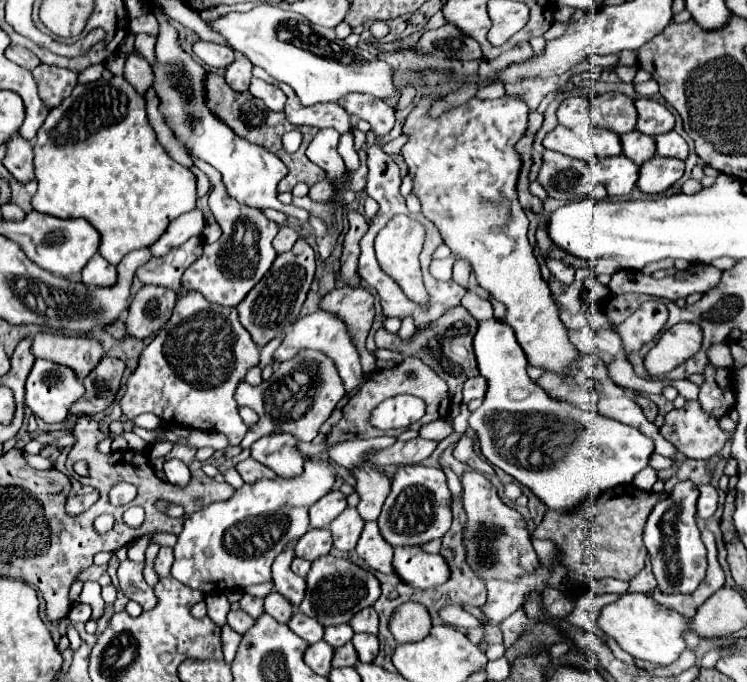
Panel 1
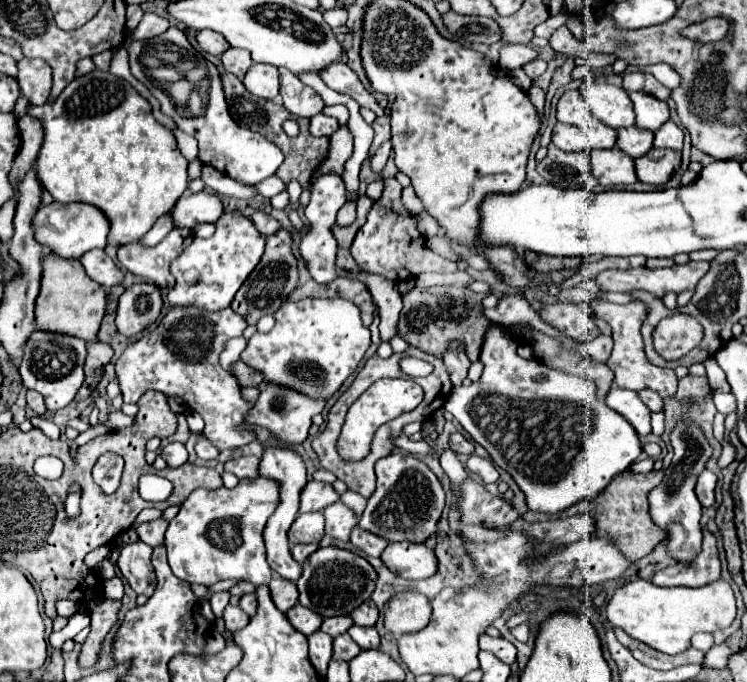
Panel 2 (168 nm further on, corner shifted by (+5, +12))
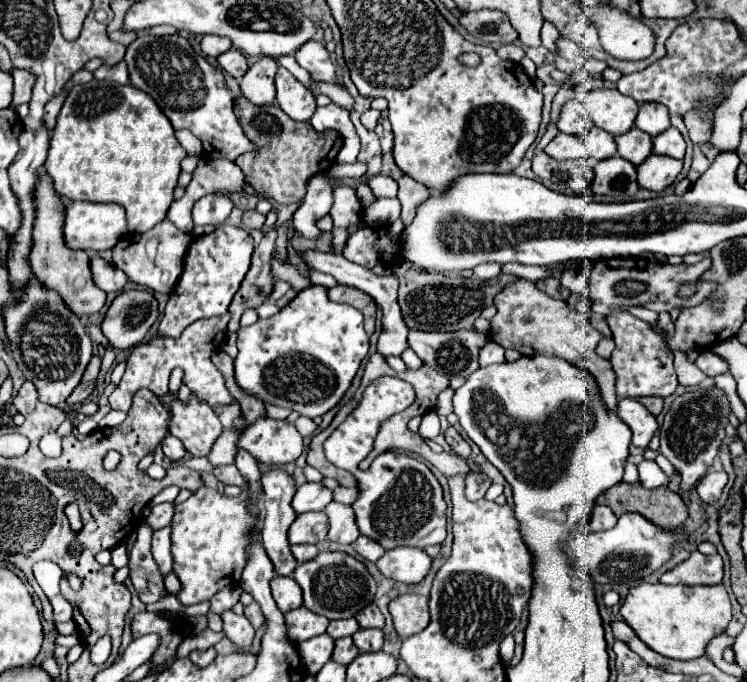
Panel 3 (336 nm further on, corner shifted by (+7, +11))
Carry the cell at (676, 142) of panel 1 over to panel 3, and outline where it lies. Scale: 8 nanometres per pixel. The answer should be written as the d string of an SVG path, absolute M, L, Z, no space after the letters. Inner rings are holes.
M668 127L664 133L654 137L652 143L654 143L652 151L656 155L668 155L674 159L684 159L686 143L684 143L684 137L680 135L680 131L676 127Z

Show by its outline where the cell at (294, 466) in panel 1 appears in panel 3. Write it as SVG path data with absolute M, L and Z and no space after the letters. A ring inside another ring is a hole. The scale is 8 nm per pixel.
M270 469L266 475L262 475L262 489L264 489L264 509L266 509L266 519L262 527L262 541L268 557L274 561L274 569L278 575L292 575L296 569L296 559L290 553L290 543L288 543L288 529L296 519L296 513L292 509L292 497L296 493L296 485L292 475L288 475L282 469Z

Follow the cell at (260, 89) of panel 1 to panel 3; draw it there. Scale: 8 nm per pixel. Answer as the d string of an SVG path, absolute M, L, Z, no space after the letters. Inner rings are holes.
M260 57L256 63L252 63L246 75L240 79L242 95L254 105L272 105L276 69L278 63L272 57Z

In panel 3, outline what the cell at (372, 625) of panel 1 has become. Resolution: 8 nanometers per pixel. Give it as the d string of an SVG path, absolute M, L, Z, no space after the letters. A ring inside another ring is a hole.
M370 603L368 607L364 607L364 609L356 615L356 619L358 619L360 627L378 627L378 629L384 627L384 615L380 613L380 609L378 609L374 603Z

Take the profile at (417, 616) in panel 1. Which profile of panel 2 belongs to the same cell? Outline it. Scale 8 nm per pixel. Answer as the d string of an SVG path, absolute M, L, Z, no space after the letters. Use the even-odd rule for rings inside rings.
M400 592L384 612L384 626L394 636L422 630L430 620L430 602L420 592Z

